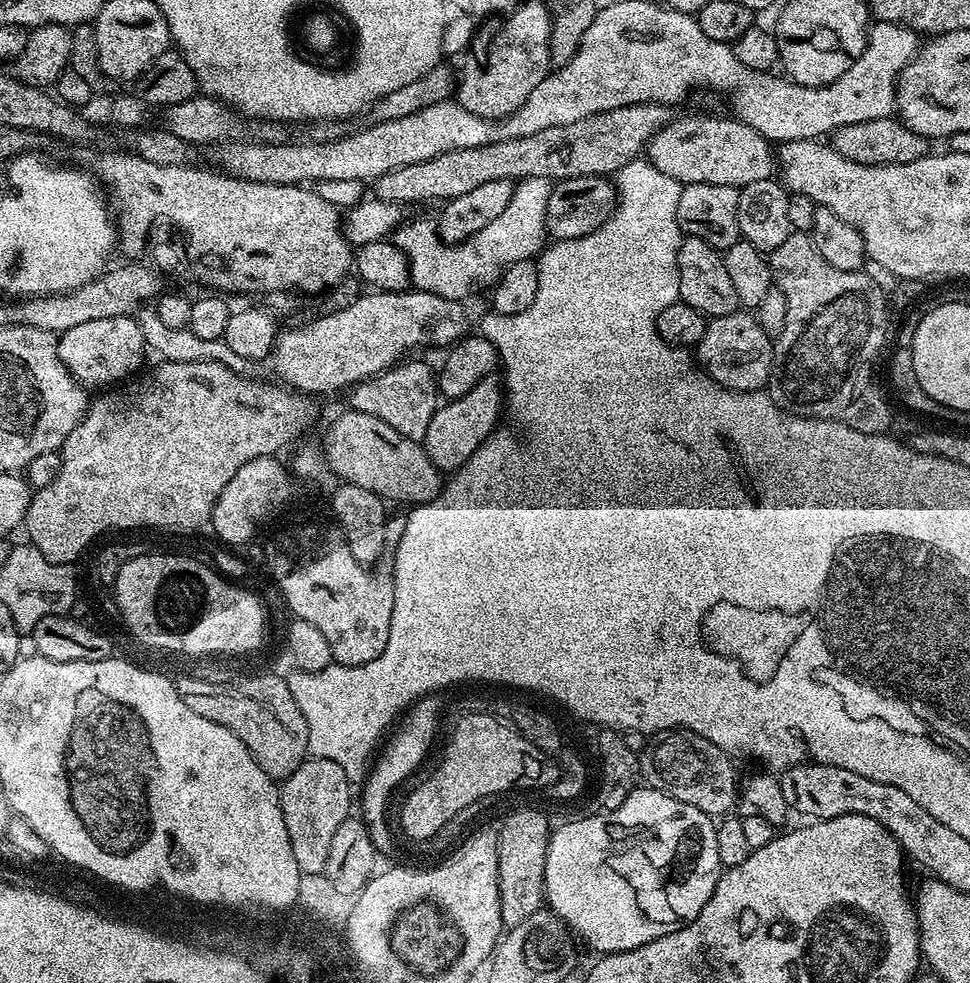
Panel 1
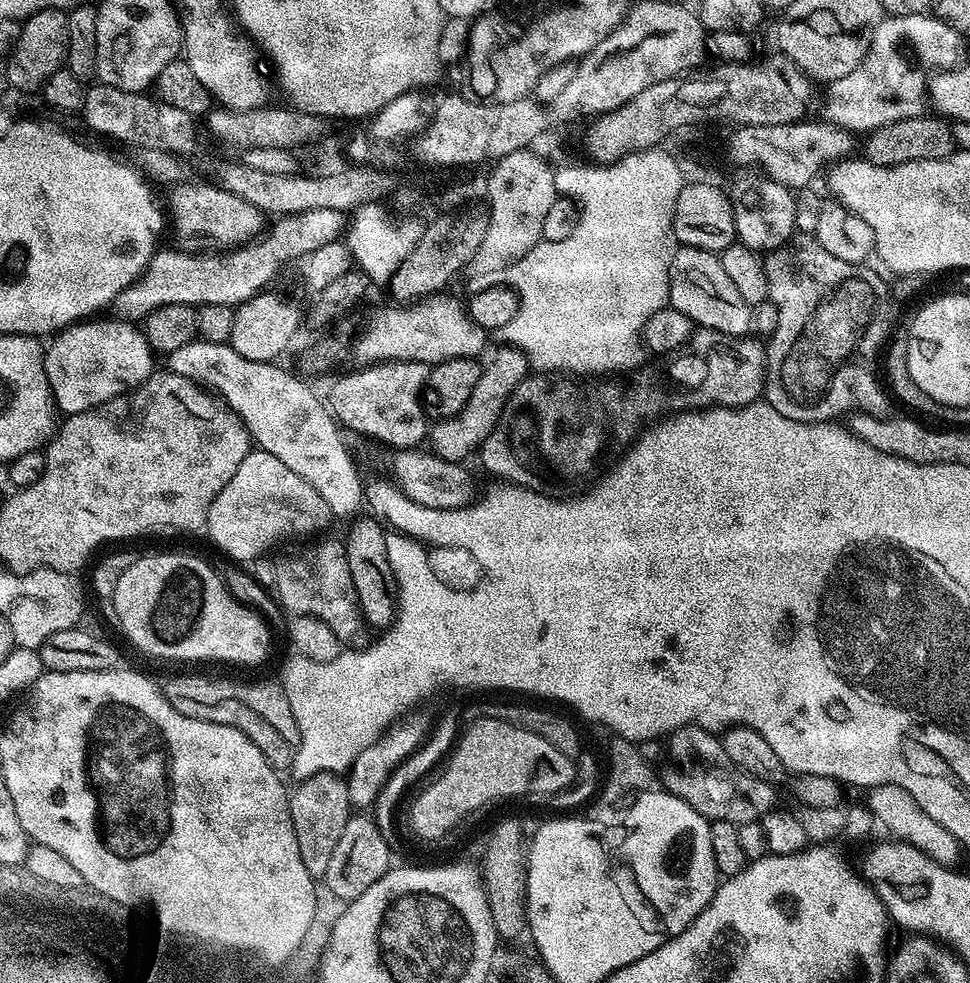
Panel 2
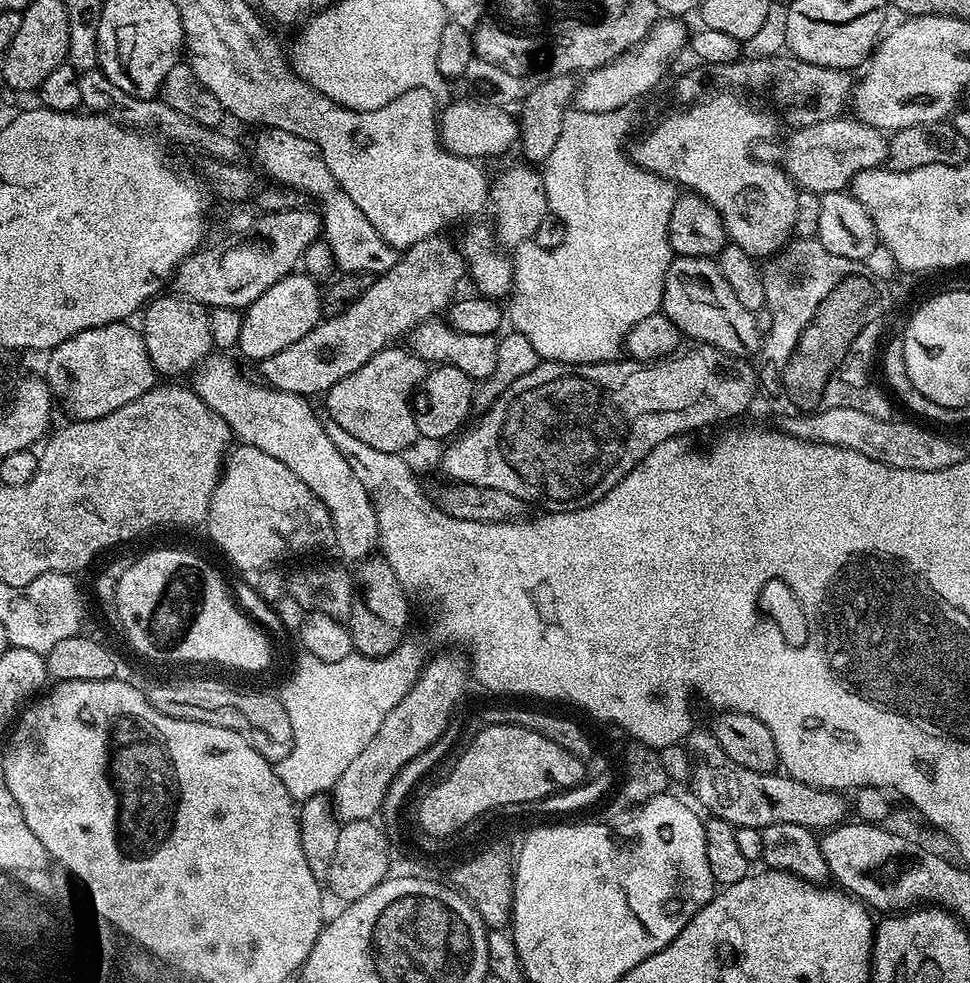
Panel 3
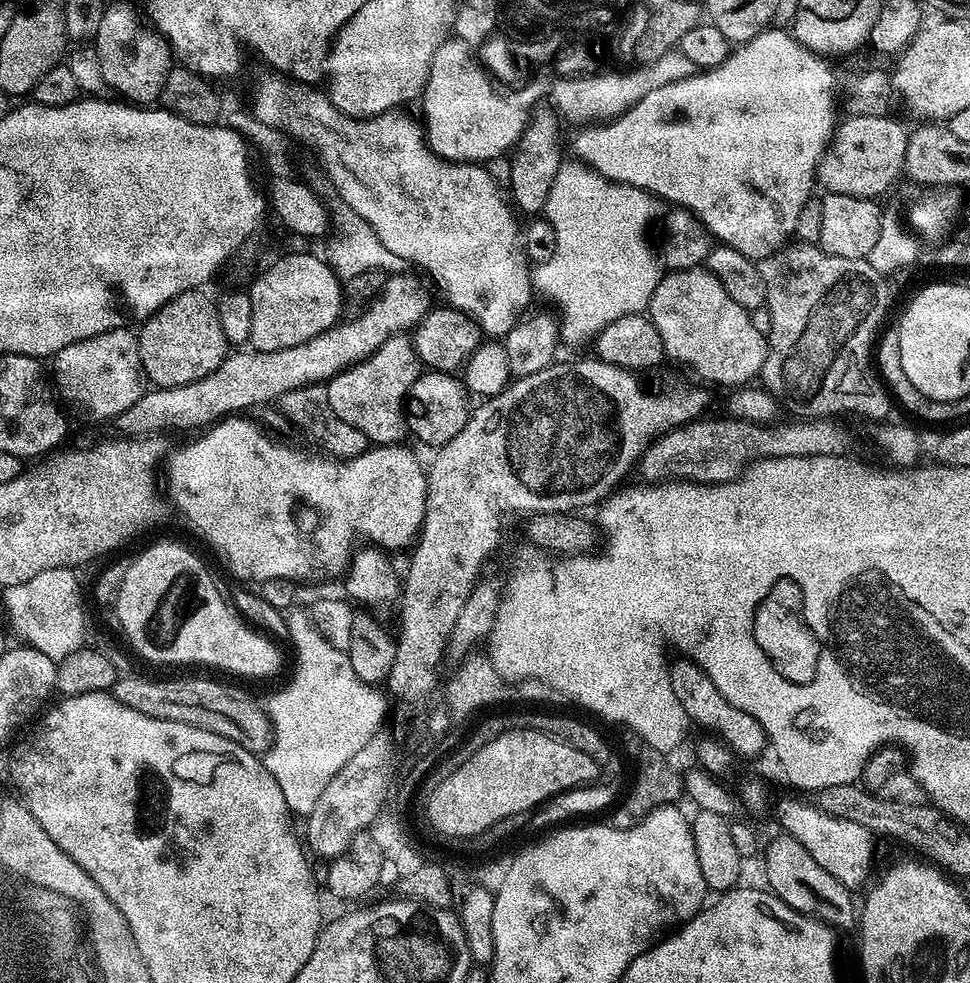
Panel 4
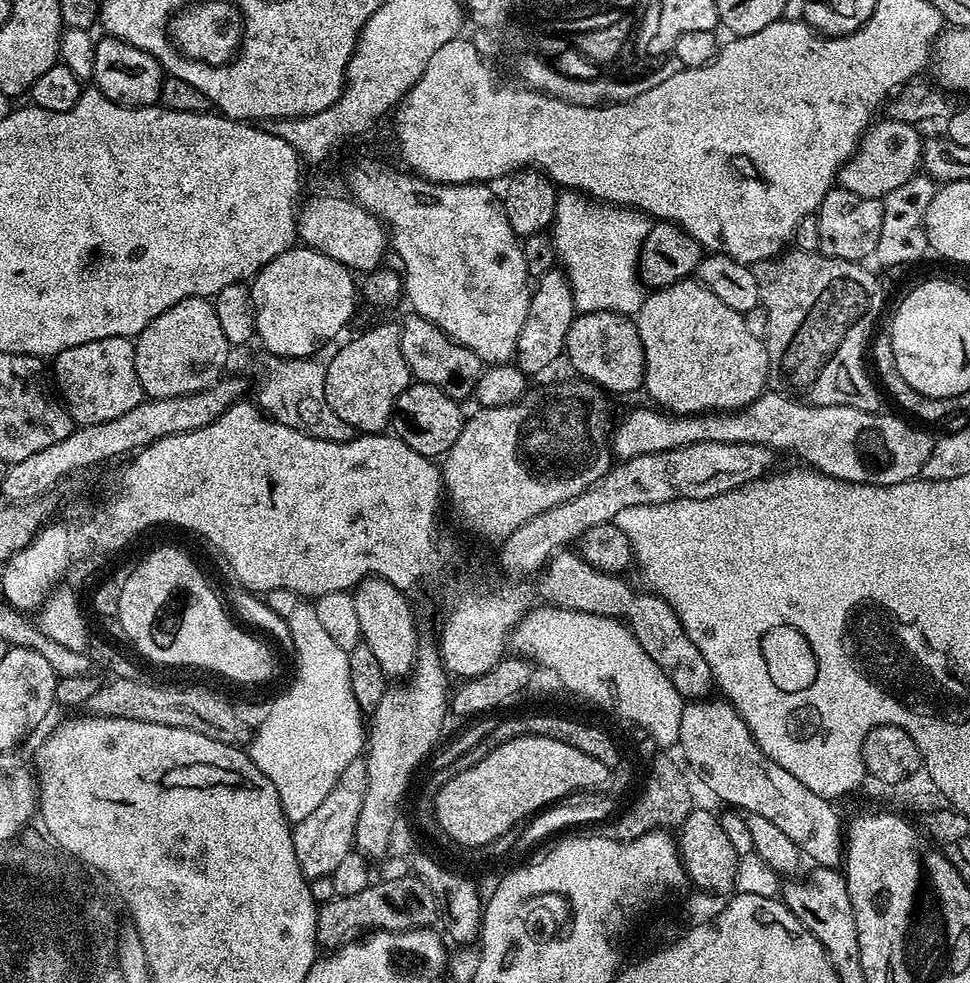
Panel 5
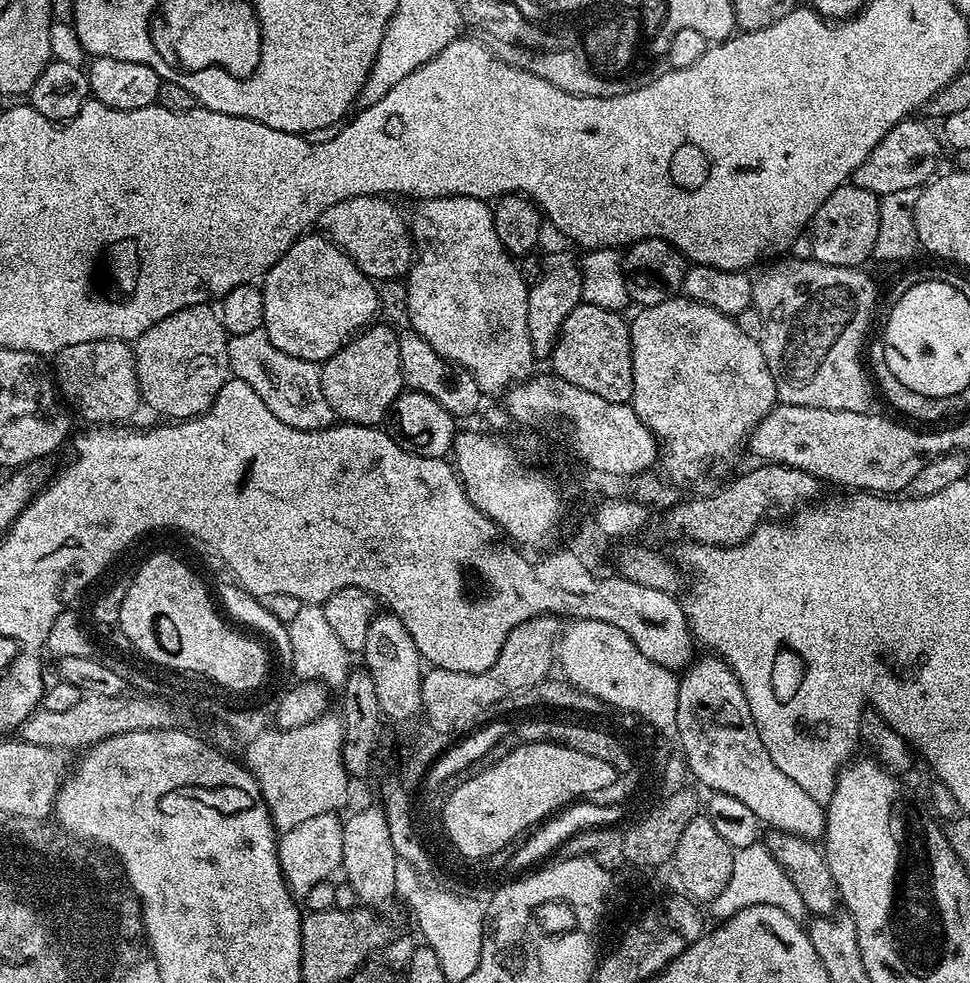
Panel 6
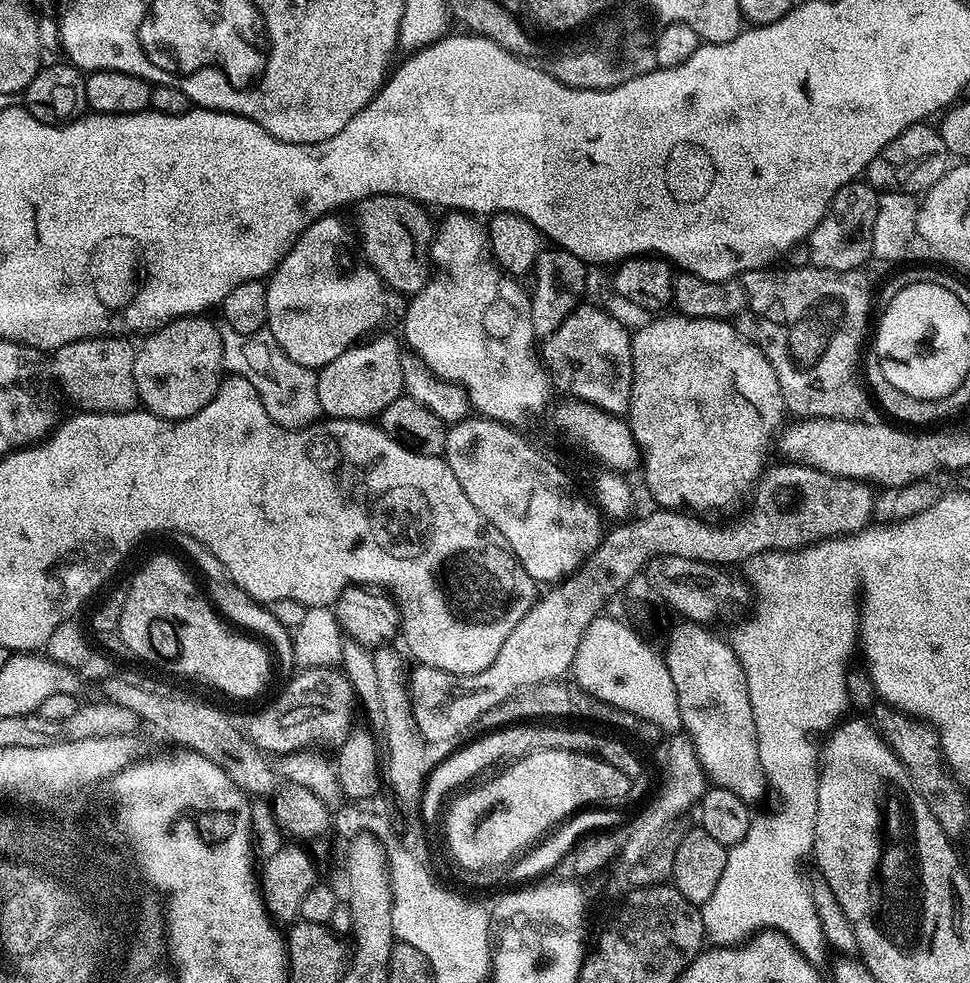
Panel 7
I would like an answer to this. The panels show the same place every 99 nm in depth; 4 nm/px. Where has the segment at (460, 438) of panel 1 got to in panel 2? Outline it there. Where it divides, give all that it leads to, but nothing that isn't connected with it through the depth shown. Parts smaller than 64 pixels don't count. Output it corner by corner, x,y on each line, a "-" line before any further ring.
511,346
497,347
497,352
481,367
480,377
470,393
470,399
458,416
446,416
436,421
430,428
430,448
438,458
467,461
467,456
477,451
484,439
494,430
494,426
504,413
506,402
526,377
530,375
530,365
524,352

